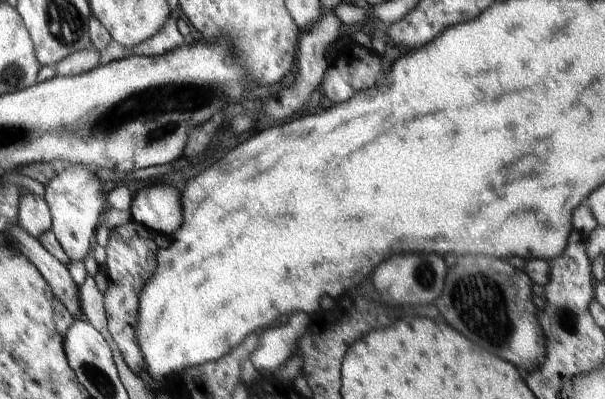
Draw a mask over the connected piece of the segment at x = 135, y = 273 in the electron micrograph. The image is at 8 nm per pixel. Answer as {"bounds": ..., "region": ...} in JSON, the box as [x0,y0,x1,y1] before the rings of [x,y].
{"bounds":[101,220,171,375],"region":[[[130,220],[110,232],[107,256],[101,267],[107,276],[108,288],[103,294],[107,328],[114,340],[115,347],[122,354],[124,363],[137,375],[145,371],[145,361],[136,337],[138,323],[139,293],[157,268],[157,251],[171,244],[171,236],[153,232],[150,228]]]}

